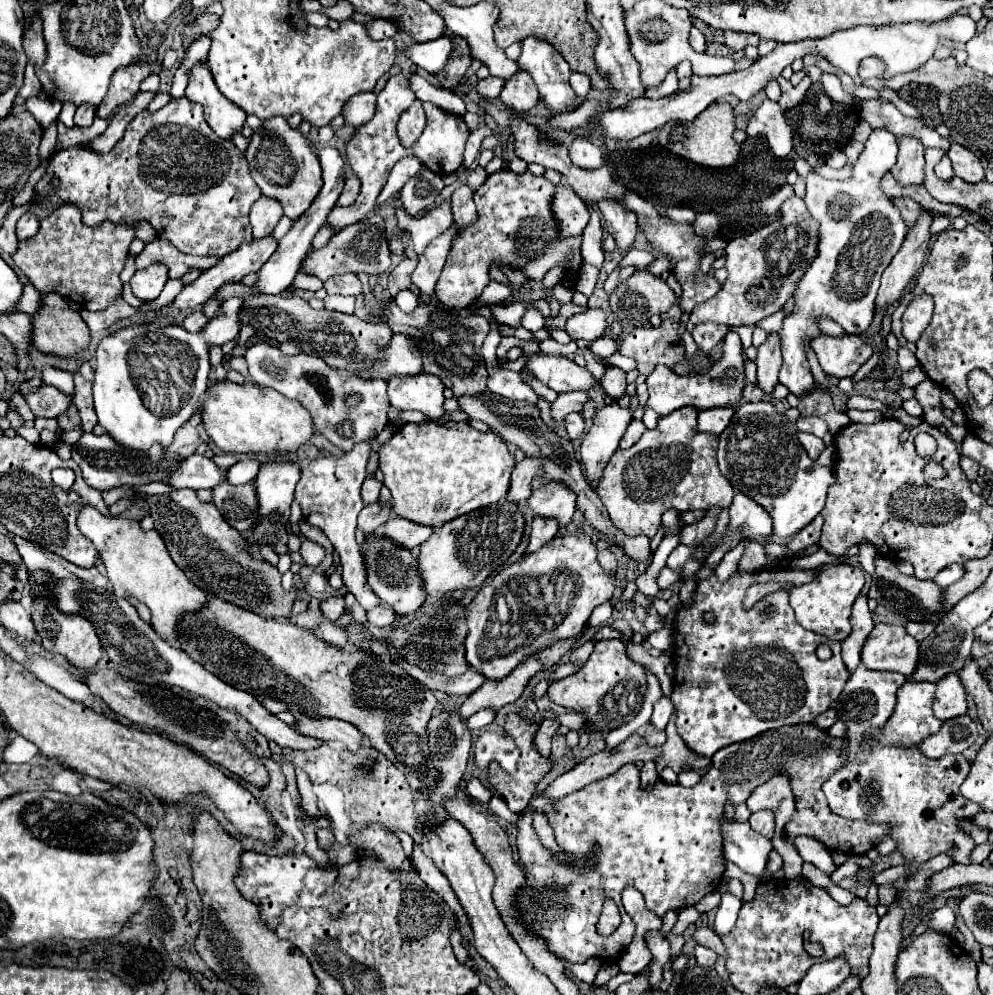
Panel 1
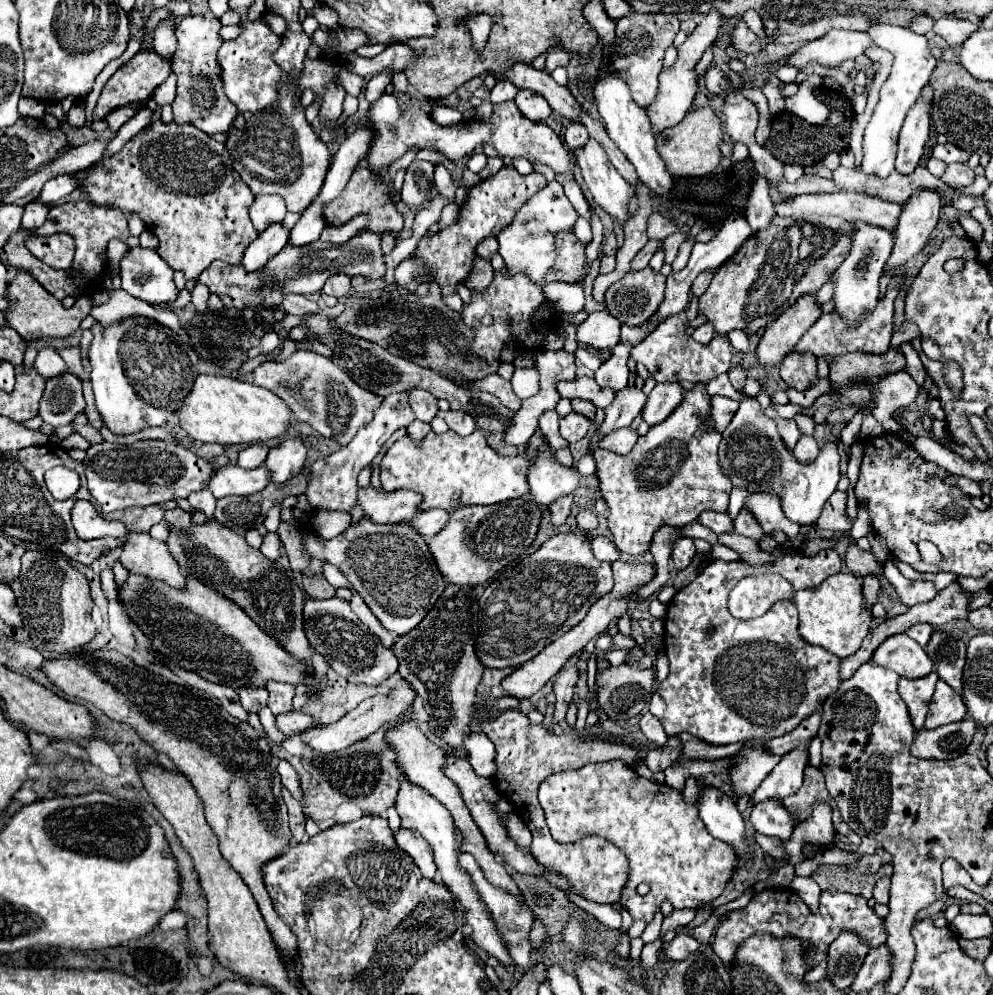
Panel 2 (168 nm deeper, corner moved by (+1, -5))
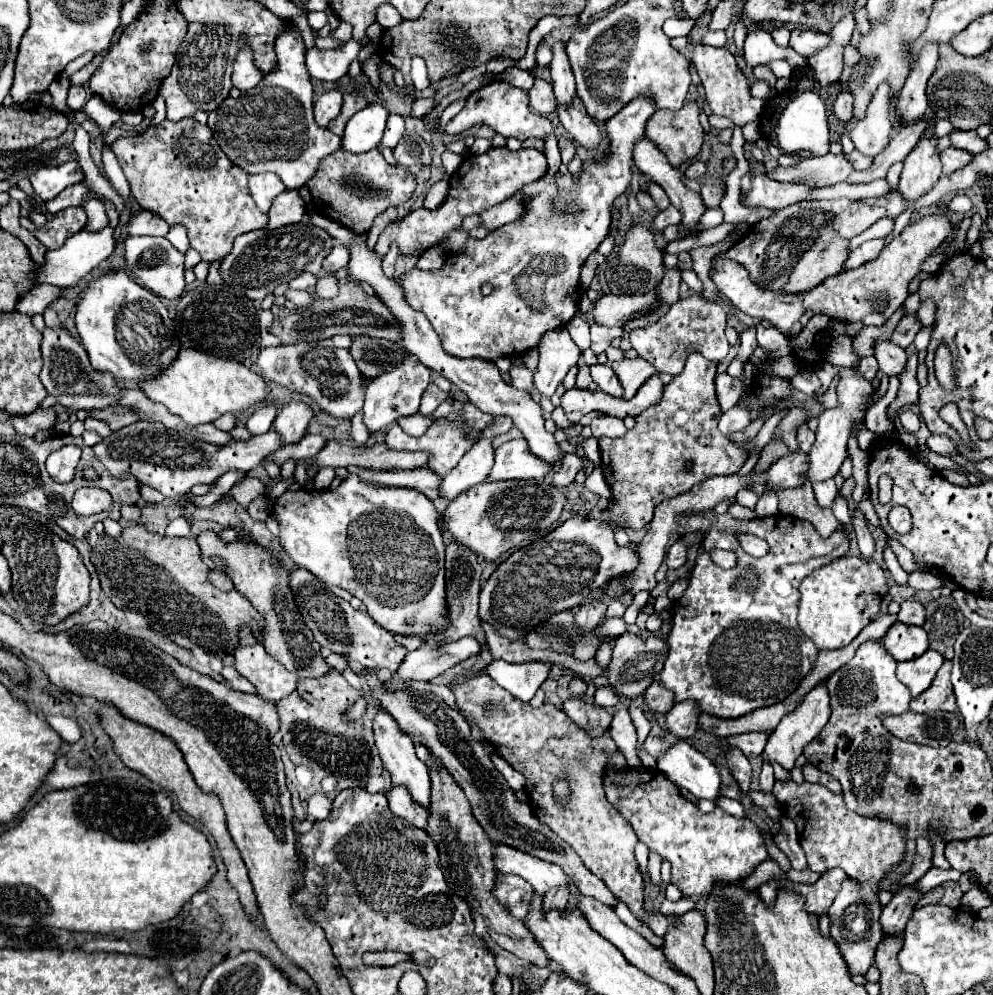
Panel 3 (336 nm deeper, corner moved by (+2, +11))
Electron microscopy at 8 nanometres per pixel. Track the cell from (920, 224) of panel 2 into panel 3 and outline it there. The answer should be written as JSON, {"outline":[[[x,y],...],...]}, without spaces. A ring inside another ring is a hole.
{"outline":[[[922,136],[904,160],[898,188],[908,200],[916,200],[938,182],[940,174],[942,164],[936,152],[936,136]]]}

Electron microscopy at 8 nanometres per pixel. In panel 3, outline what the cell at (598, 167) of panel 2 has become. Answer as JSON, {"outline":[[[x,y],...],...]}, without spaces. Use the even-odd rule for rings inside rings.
{"outline":[[[578,96],[572,98],[570,104],[558,104],[558,116],[562,126],[570,132],[570,136],[584,148],[596,150],[600,140],[604,138],[594,120],[588,118],[586,108]]]}

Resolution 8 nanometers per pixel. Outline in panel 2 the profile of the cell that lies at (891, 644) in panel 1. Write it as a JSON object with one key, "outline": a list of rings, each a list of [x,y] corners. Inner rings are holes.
{"outline":[[[907,634],[889,636],[871,658],[877,666],[897,672],[903,678],[923,678],[933,670],[933,660]]]}

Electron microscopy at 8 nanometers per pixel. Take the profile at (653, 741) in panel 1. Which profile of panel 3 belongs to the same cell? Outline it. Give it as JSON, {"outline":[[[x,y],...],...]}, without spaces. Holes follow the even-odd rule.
{"outline":[[[652,682],[644,692],[644,706],[654,714],[666,714],[674,706],[674,692],[664,688],[660,682]]]}

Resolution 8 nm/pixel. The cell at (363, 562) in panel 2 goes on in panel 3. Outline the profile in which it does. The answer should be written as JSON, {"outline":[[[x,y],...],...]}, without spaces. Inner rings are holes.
{"outline":[[[348,472],[336,490],[286,490],[272,502],[272,518],[280,526],[280,546],[294,564],[310,570],[324,584],[334,584],[360,598],[366,612],[390,634],[428,636],[450,624],[446,608],[444,542],[434,504],[414,488],[378,486]]]}

